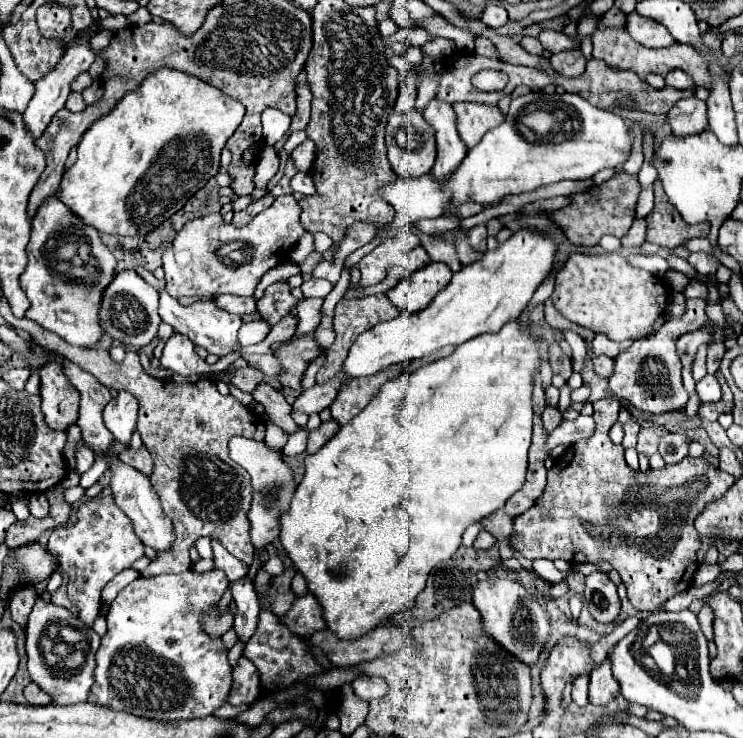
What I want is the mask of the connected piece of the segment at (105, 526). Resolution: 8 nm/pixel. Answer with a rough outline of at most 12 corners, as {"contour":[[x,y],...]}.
{"contour":[[112,496],[76,508],[48,548],[86,626],[106,582],[144,556]]}

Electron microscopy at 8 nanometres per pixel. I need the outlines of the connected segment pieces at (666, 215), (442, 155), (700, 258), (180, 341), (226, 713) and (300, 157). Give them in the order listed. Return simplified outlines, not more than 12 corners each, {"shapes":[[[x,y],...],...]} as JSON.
{"shapes":[[[654,182],[646,242],[674,250],[706,238],[710,224],[688,226]],[[434,98],[424,118],[438,154],[432,174],[444,180],[466,156],[450,104]],[[692,252],[690,262],[700,274],[714,274],[716,264],[704,252]],[[174,334],[166,340],[162,366],[182,374],[226,370],[237,358],[229,353],[206,364],[194,344]],[[226,703],[214,712],[220,719],[234,718],[246,711],[249,704],[234,706]],[[306,140],[292,150],[291,158],[300,172],[308,172],[316,146]]]}

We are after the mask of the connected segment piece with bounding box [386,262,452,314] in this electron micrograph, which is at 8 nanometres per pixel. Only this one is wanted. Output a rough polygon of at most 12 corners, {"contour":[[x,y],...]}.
{"contour":[[432,262],[386,296],[398,310],[424,310],[452,272]]}

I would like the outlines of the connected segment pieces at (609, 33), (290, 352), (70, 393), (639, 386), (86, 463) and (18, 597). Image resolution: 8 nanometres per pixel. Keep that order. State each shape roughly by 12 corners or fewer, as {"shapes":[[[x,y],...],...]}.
{"shapes":[[[596,30],[594,58],[666,76],[682,68],[710,90],[706,58],[692,46],[646,48],[626,30]],[[314,332],[294,336],[276,350],[280,384],[302,392],[308,364],[324,354]],[[58,362],[40,370],[42,412],[50,430],[78,418],[80,394]],[[704,300],[616,358],[610,390],[650,414],[688,402],[678,336],[722,330]],[[82,447],[76,452],[79,475],[93,466],[93,453]],[[24,586],[10,596],[10,616],[22,630],[36,602],[36,590]]]}

